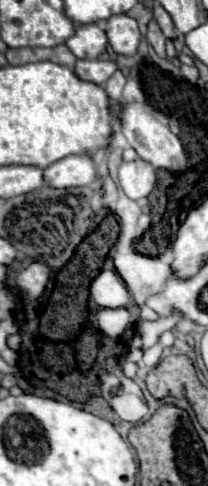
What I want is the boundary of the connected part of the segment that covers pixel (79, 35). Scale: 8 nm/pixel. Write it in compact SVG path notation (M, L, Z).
M92 23L92 25L80 25L74 37L66 41L66 45L78 59L96 59L104 53L108 39L106 33Z

